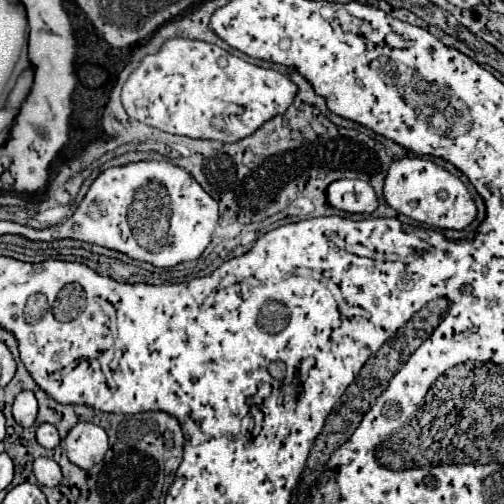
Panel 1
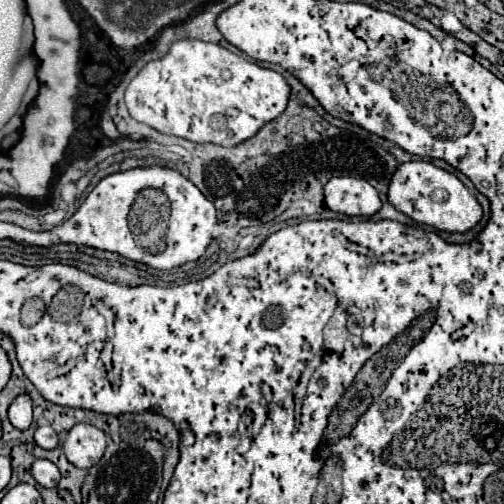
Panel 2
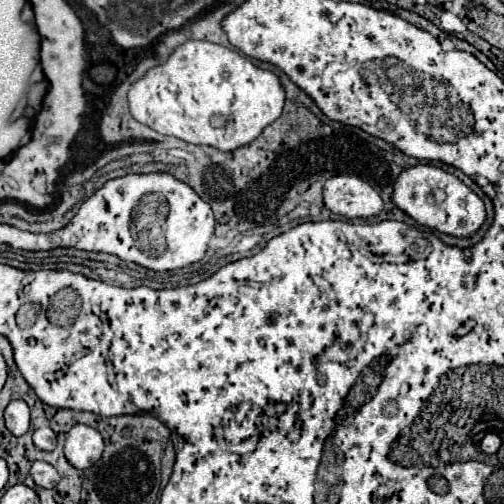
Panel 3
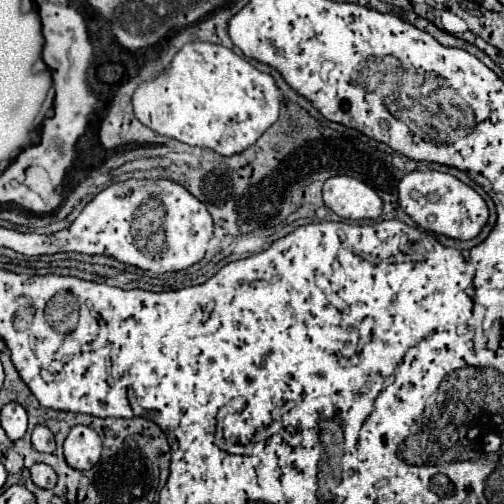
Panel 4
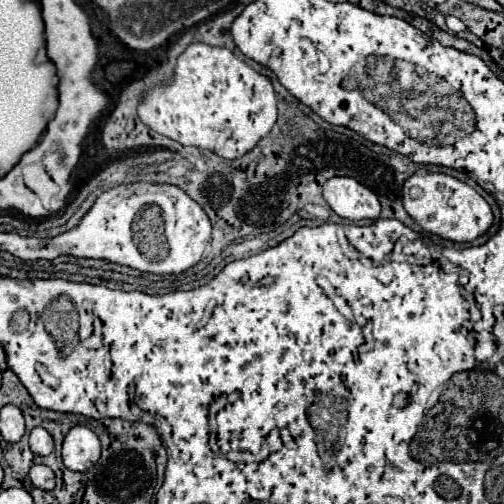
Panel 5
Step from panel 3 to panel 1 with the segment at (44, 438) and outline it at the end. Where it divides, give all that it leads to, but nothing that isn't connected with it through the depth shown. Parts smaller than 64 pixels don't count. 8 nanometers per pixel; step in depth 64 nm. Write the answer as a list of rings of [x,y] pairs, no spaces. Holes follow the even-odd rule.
[[[42,424],[38,430],[36,430],[36,440],[38,444],[42,444],[44,448],[56,448],[60,444],[60,436],[56,432],[56,426],[52,424]]]

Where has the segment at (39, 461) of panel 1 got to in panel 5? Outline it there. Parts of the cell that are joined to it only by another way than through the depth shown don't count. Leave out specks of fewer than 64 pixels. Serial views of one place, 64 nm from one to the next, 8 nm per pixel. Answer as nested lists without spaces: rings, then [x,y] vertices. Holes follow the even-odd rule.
[[[34,464],[30,468],[30,480],[36,488],[42,488],[42,490],[54,488],[54,472],[44,464]]]

